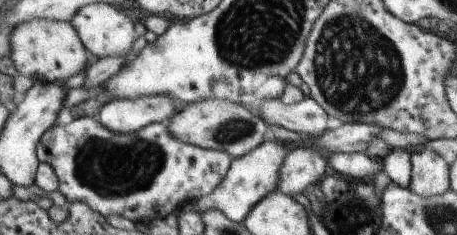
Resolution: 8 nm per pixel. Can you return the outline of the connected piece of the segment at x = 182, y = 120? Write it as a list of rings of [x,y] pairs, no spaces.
[[[202,99],[185,105],[185,108],[174,113],[168,123],[168,131],[174,139],[206,149],[225,151],[233,159],[260,146],[268,128],[262,117],[252,114],[243,105],[219,99]]]

